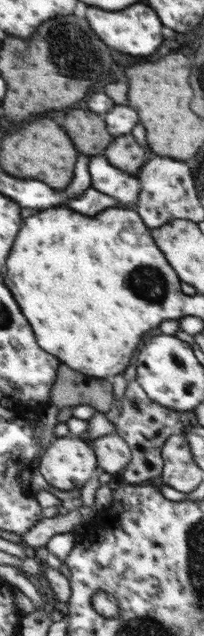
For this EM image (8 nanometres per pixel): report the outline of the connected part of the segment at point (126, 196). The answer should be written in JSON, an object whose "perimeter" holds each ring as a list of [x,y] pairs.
{"perimeter":[[[104,154],[92,157],[90,173],[94,188],[119,199],[122,207],[130,203],[138,205],[142,191],[142,181],[138,173],[118,169]]]}

